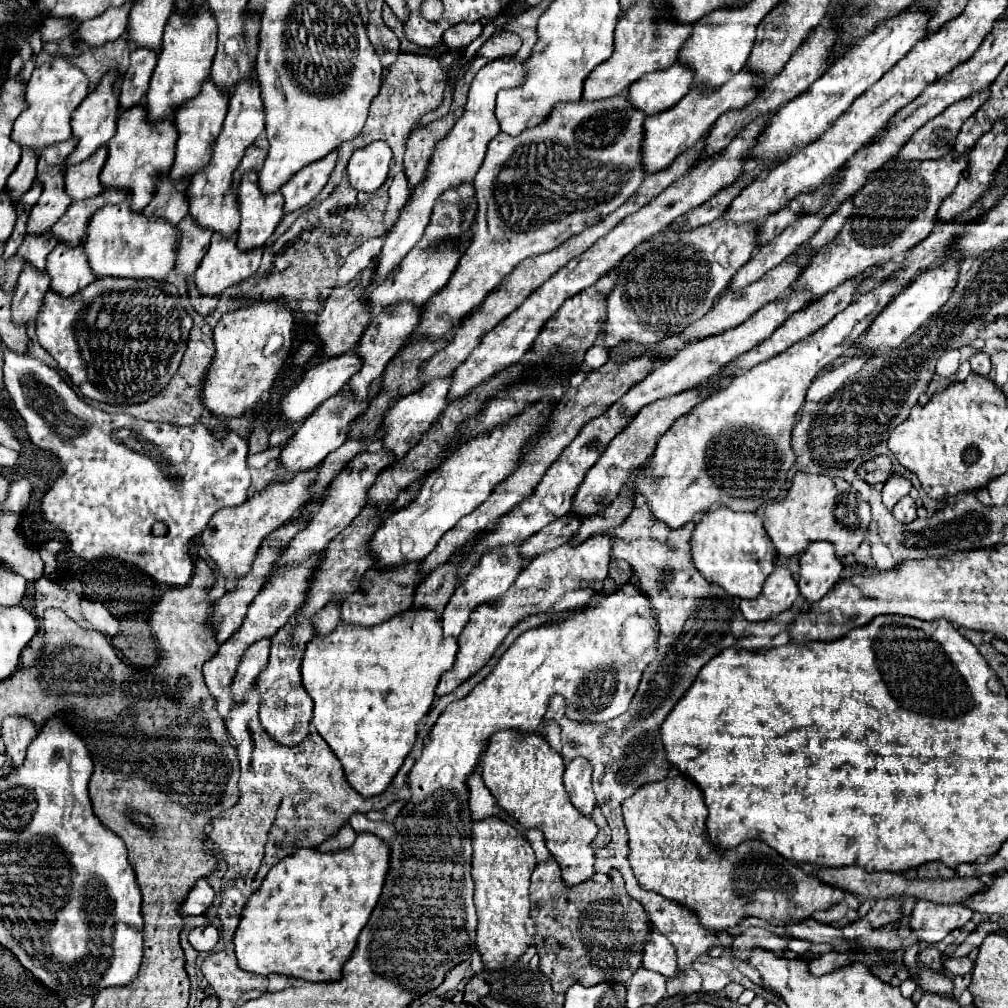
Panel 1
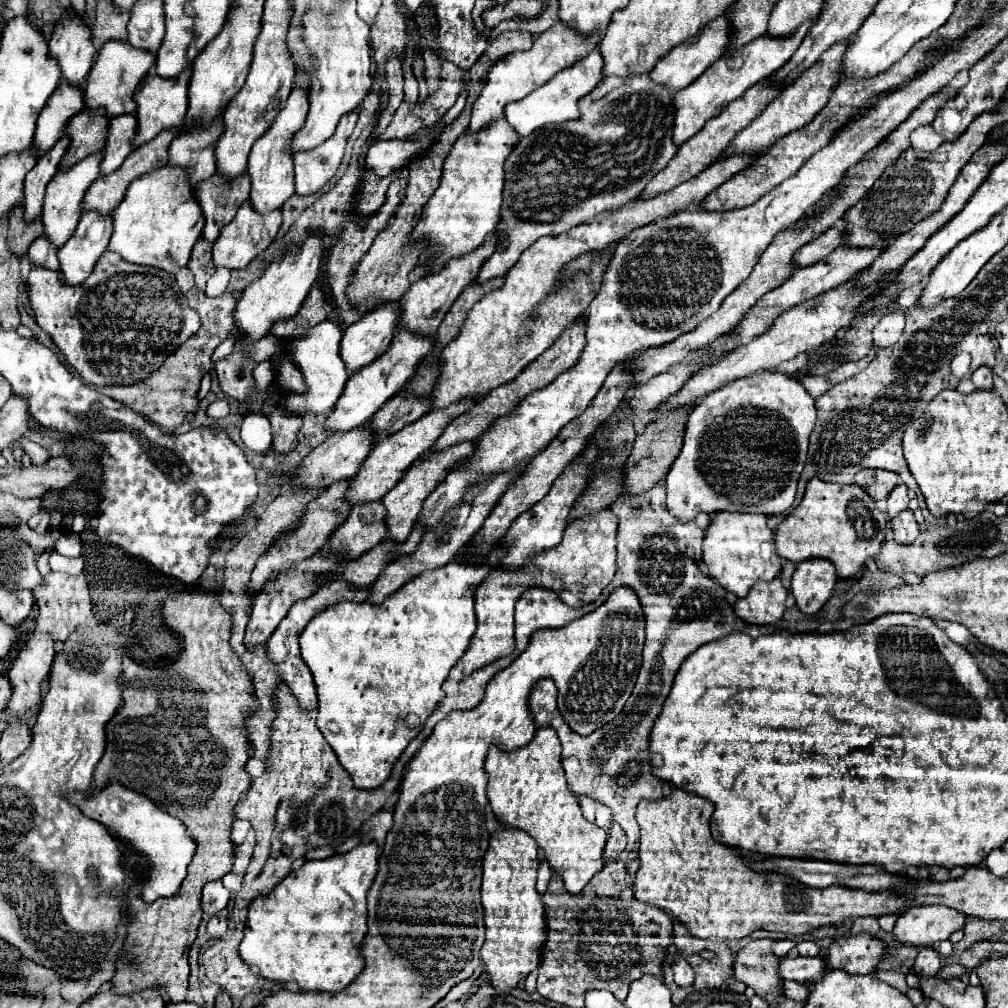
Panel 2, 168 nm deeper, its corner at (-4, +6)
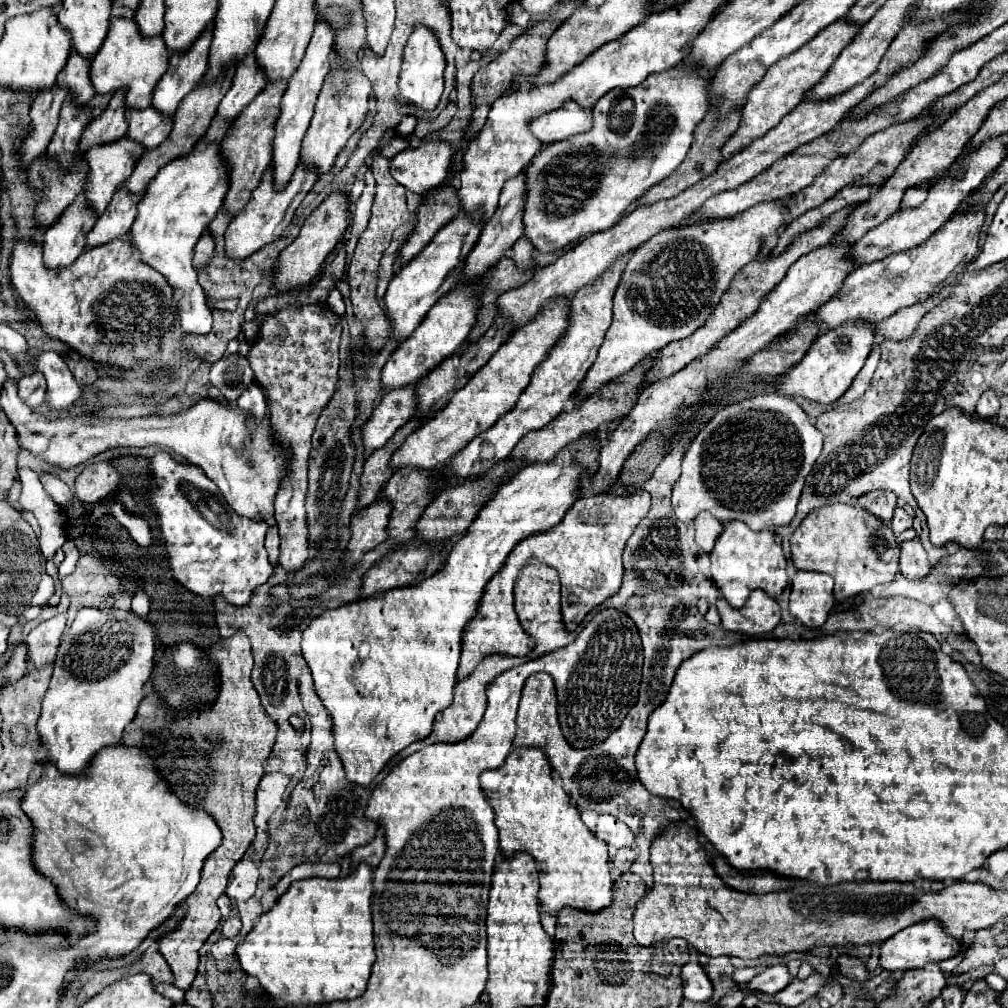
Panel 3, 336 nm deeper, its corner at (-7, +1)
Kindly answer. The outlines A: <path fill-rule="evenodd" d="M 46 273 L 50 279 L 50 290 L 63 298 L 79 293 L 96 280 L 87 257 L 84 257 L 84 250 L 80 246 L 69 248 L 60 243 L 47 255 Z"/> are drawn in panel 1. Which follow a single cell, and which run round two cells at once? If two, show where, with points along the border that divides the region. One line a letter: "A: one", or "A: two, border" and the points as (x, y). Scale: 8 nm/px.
A: one

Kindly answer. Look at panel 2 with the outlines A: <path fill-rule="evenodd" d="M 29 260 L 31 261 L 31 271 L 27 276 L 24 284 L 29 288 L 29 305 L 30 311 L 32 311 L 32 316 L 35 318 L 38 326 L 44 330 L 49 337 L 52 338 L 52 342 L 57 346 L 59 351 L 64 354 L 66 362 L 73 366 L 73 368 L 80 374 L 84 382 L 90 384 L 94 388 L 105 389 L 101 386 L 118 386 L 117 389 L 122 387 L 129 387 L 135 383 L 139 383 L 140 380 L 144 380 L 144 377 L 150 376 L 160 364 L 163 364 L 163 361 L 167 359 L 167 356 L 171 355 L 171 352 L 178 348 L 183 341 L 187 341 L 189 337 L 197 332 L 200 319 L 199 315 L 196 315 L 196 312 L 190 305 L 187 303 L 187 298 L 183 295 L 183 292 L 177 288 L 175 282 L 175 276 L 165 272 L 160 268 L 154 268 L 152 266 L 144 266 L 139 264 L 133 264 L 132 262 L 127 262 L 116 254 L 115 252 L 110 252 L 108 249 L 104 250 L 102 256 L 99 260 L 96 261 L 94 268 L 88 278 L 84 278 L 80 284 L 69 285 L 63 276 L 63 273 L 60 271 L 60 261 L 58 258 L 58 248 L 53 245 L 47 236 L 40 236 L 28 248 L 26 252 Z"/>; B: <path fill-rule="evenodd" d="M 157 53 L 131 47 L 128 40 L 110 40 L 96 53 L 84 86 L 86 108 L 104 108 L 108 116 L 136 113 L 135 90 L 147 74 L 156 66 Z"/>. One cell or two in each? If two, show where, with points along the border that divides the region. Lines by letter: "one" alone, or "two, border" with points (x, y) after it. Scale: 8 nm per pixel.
A: two, border (33, 266), (36, 265), (59, 271)
B: one

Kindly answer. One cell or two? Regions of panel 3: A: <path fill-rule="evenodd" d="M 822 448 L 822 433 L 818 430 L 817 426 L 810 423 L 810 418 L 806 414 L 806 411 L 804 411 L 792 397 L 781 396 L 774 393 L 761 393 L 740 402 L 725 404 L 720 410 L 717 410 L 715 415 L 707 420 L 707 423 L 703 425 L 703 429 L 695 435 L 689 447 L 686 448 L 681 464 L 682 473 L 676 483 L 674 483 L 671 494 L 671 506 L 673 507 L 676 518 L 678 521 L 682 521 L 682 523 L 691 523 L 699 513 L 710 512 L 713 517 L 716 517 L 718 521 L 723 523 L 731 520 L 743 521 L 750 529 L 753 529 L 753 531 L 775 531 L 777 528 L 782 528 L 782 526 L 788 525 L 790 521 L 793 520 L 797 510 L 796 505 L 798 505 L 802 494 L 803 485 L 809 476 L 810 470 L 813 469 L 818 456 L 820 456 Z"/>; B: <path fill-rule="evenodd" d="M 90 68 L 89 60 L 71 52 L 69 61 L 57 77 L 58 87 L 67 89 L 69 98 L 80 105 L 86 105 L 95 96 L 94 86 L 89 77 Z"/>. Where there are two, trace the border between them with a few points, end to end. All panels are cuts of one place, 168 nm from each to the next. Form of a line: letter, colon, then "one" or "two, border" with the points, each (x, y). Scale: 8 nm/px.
A: one
B: one

